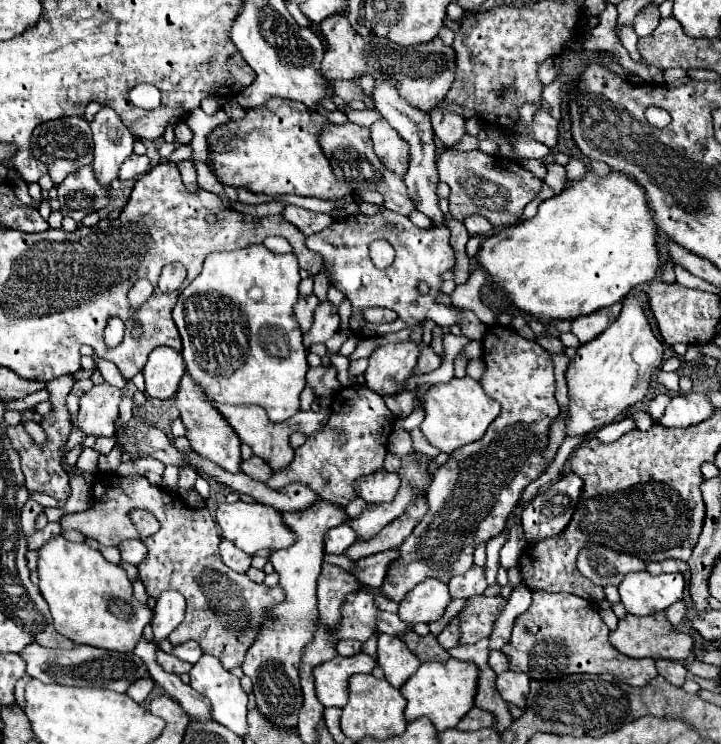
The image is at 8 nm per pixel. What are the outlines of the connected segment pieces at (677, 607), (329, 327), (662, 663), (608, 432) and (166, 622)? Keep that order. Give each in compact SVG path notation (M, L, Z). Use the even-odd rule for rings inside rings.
M680 600L680 602L676 602L674 606L670 606L670 608L666 610L666 614L668 614L668 620L670 620L674 626L678 626L680 620L688 614L688 604Z
M320 302L318 308L314 310L314 324L310 332L304 336L304 346L312 346L316 342L326 342L332 338L338 330L340 318L338 318L338 308L332 302Z
M656 660L656 668L658 668L658 674L664 676L674 686L682 686L684 680L686 680L686 666L682 662L676 662L676 660Z
M628 416L628 418L624 418L624 420L620 420L620 422L614 422L614 424L608 424L608 426L602 426L602 428L596 432L596 436L598 436L602 442L614 442L614 440L618 440L620 436L624 436L626 432L634 430L634 428L636 428L634 418Z
M174 590L162 592L158 596L156 608L154 608L154 620L152 620L156 642L168 638L168 634L182 622L184 606L186 606L186 602L184 602L182 594L178 594Z

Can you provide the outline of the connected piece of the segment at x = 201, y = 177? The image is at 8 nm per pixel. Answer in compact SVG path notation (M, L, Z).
M202 162L196 164L196 172L198 172L198 184L200 184L200 188L202 188L202 190L208 190L208 192L212 192L212 194L218 194L220 200L222 200L222 206L228 208L228 206L230 206L230 200L228 200L224 188L222 188L222 184L220 184L220 182L214 178L214 174L210 172L208 164L202 164Z

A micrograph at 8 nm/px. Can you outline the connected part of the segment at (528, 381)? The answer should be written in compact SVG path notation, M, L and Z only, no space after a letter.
M492 326L484 336L484 362L486 362L486 372L480 384L486 390L486 394L490 394L494 400L500 402L502 406L500 416L490 424L490 430L486 430L486 434L478 442L454 450L448 462L436 468L436 472L432 474L432 484L426 496L430 508L426 516L418 522L418 526L412 530L412 534L398 546L400 556L390 564L382 588L378 588L378 592L388 600L402 602L406 592L410 592L416 584L424 582L426 578L436 578L448 584L450 578L470 570L476 546L488 542L490 538L498 536L504 530L508 514L518 504L522 490L548 468L542 460L542 454L548 444L550 426L560 414L558 402L554 398L556 382L554 382L554 366L550 354L538 342L530 342L508 328Z

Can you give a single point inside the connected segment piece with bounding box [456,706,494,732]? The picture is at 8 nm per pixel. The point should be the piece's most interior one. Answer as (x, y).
(475, 719)

